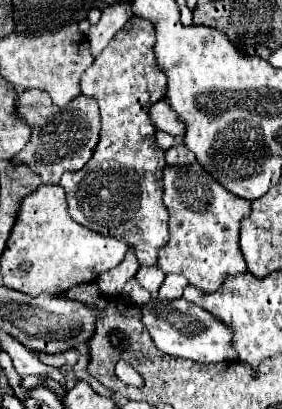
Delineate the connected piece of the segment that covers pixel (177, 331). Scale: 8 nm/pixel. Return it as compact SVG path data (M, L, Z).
M151 298L147 304L137 306L139 316L145 324L145 328L151 334L151 340L155 346L171 356L181 356L189 358L195 362L223 362L223 360L237 360L237 352L233 348L233 330L203 310L201 306L195 306L187 302L185 298L175 298L175 300L161 300L161 298Z

